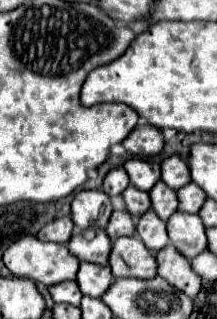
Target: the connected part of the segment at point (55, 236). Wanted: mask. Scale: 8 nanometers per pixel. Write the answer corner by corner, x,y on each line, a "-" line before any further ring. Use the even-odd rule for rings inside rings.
58,217
58,219
46,223
36,237
40,237
40,241
68,243
68,239
72,237
72,231
74,231
74,221
70,217

